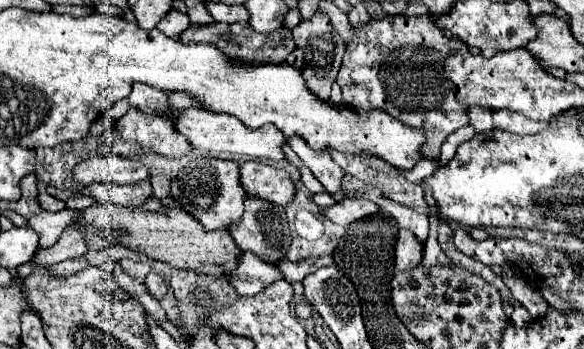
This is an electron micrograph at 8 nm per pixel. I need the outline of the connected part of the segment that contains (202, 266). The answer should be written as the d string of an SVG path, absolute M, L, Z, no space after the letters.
M92 205L84 209L82 217L76 223L88 223L92 227L104 229L108 225L114 225L114 217L128 219L130 227L118 243L128 245L132 249L140 249L150 259L168 263L170 267L222 275L236 269L238 257L242 255L242 249L234 245L234 239L230 237L228 229L202 229L202 225L198 225L198 221L194 221L194 217L190 217L190 213L186 213L180 207L162 207L160 211L150 213L144 209L124 209L118 205Z

